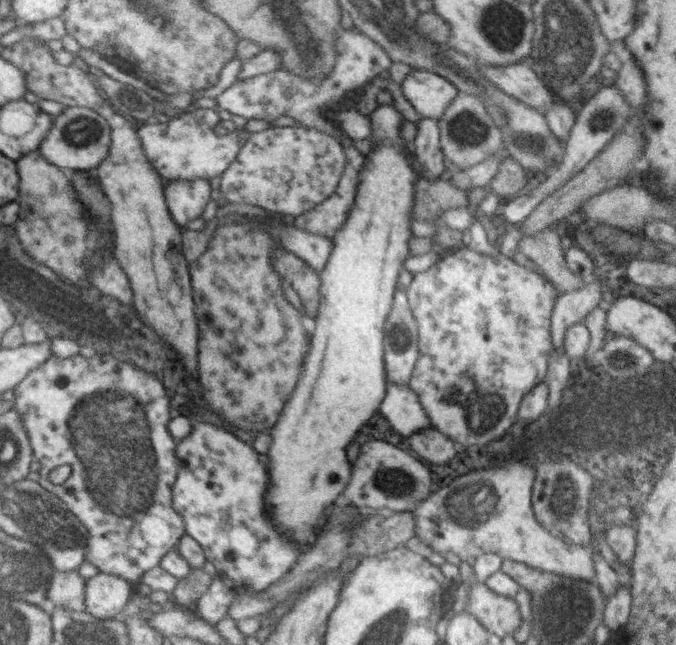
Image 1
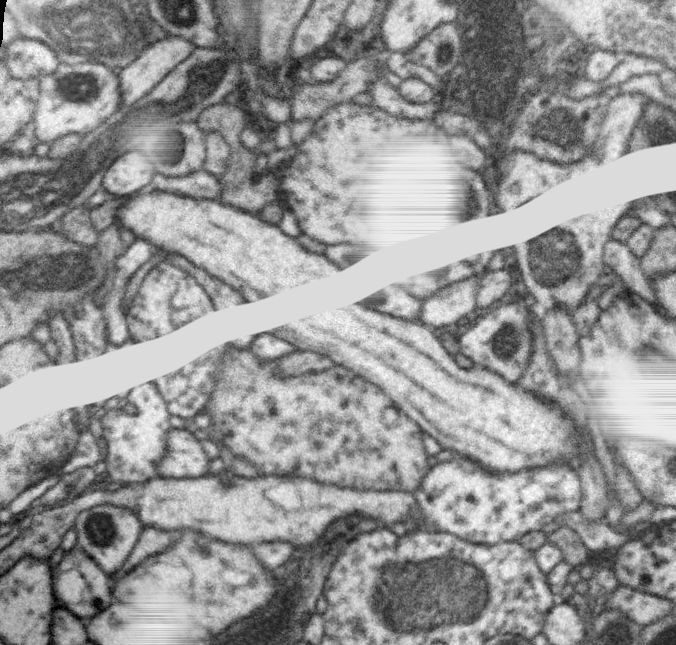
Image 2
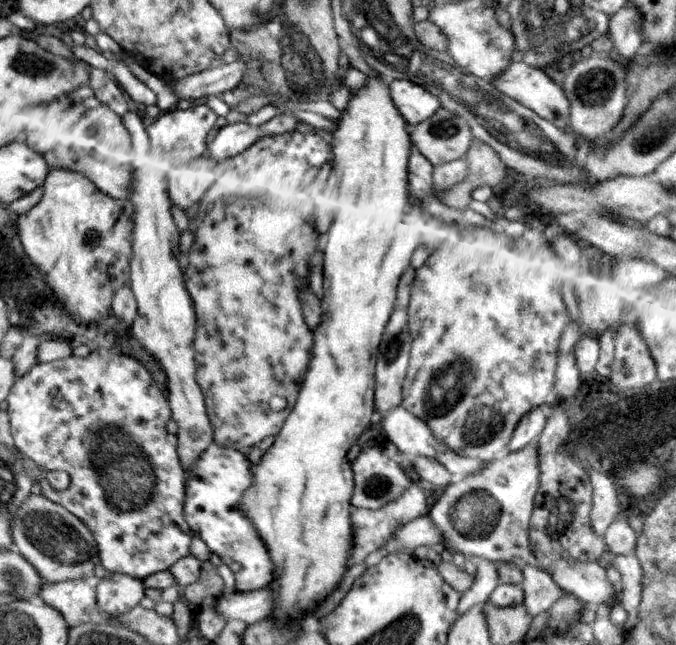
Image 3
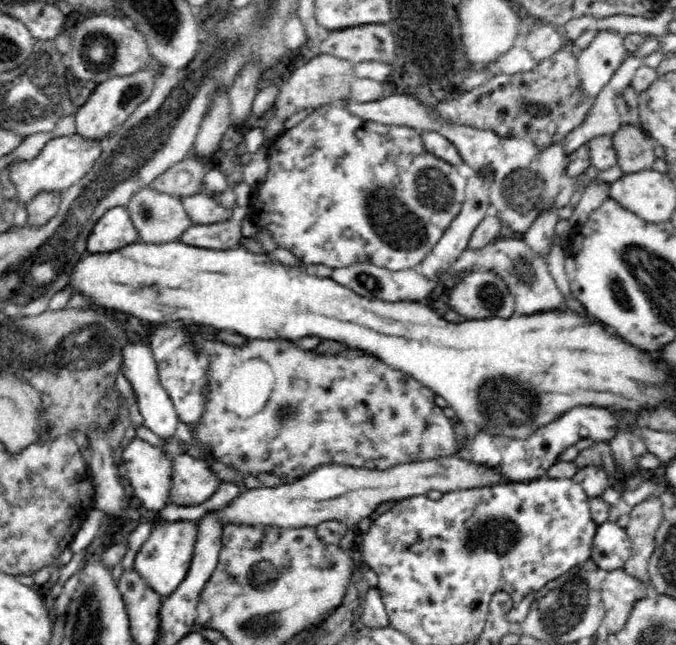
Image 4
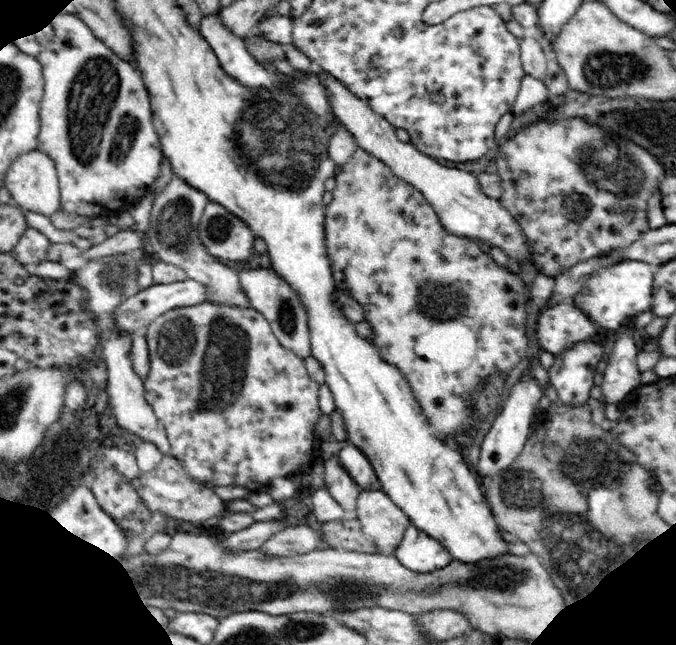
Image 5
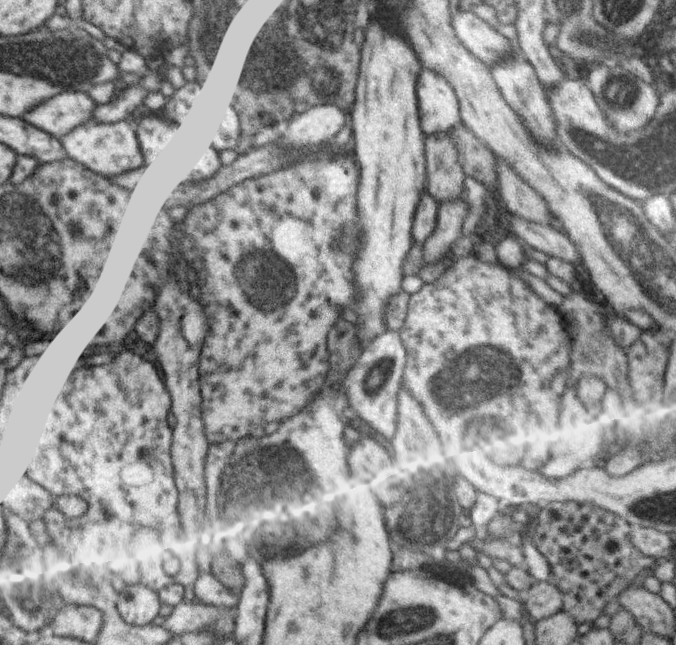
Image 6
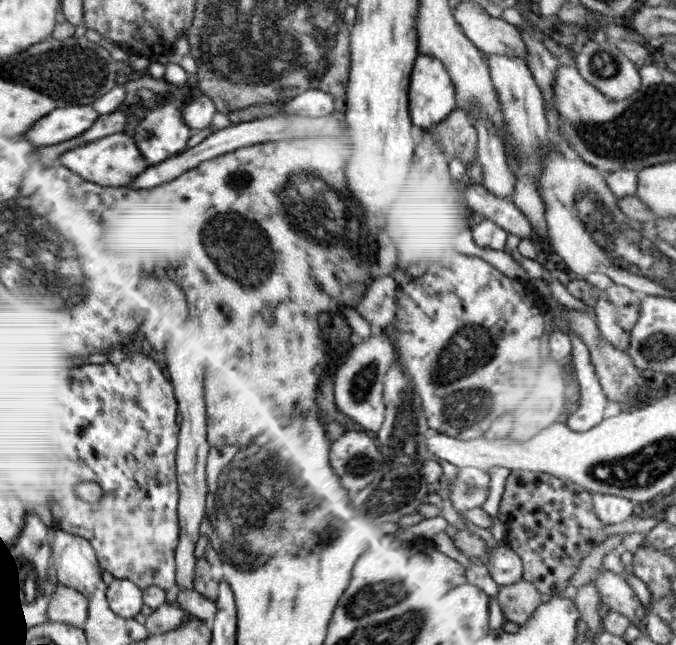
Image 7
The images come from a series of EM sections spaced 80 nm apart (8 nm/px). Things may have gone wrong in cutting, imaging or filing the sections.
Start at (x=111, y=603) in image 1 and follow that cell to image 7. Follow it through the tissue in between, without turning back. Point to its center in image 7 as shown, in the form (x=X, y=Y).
(x=126, y=599)

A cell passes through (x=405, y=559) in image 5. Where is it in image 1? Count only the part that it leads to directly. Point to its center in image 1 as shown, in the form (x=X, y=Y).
(x=429, y=94)

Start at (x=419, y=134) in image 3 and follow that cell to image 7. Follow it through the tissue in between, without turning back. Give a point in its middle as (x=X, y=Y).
(x=431, y=175)

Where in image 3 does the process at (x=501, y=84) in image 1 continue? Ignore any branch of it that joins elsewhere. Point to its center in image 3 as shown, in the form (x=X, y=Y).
(x=521, y=82)

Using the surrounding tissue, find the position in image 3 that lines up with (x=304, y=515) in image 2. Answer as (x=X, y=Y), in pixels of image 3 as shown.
(x=162, y=325)

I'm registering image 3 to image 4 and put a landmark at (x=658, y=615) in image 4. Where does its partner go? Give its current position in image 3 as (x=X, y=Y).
(x=50, y=634)

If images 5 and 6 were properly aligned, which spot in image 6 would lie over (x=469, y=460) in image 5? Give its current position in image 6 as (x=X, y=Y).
(x=345, y=137)

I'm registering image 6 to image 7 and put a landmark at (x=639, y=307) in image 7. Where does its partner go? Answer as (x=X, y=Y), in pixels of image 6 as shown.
(x=673, y=351)

